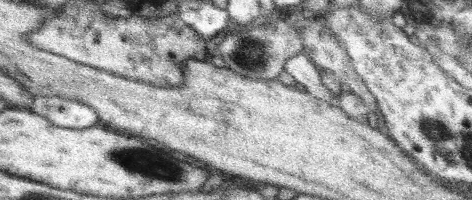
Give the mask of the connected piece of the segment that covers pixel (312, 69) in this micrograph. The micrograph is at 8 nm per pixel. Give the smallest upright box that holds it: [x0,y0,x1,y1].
[283,52,337,105]

